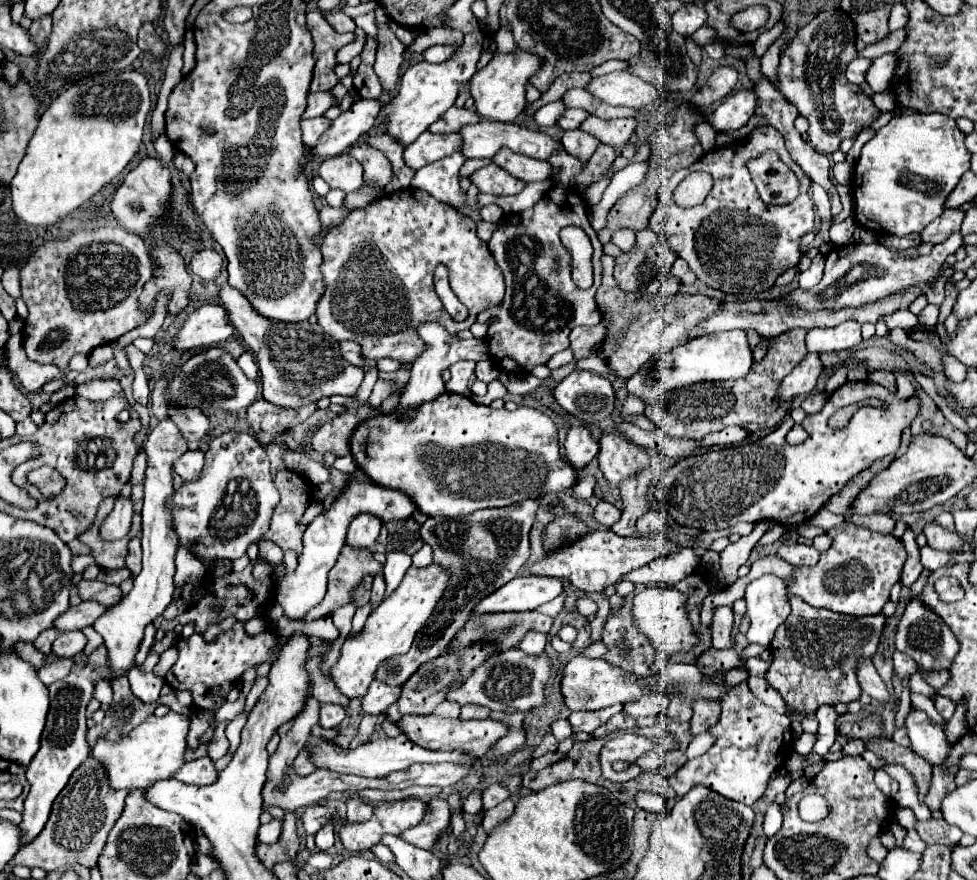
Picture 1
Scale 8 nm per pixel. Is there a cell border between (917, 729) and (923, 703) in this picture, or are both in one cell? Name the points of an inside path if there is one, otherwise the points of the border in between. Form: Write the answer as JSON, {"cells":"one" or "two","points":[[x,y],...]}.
{"cells":"two","points":[[913,707],[926,712],[933,722],[936,722],[945,729]]}

